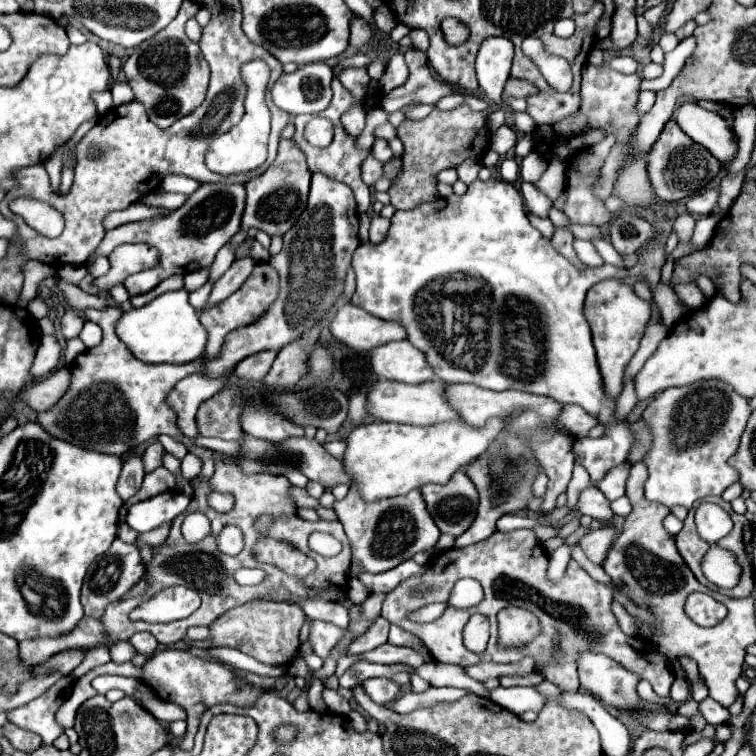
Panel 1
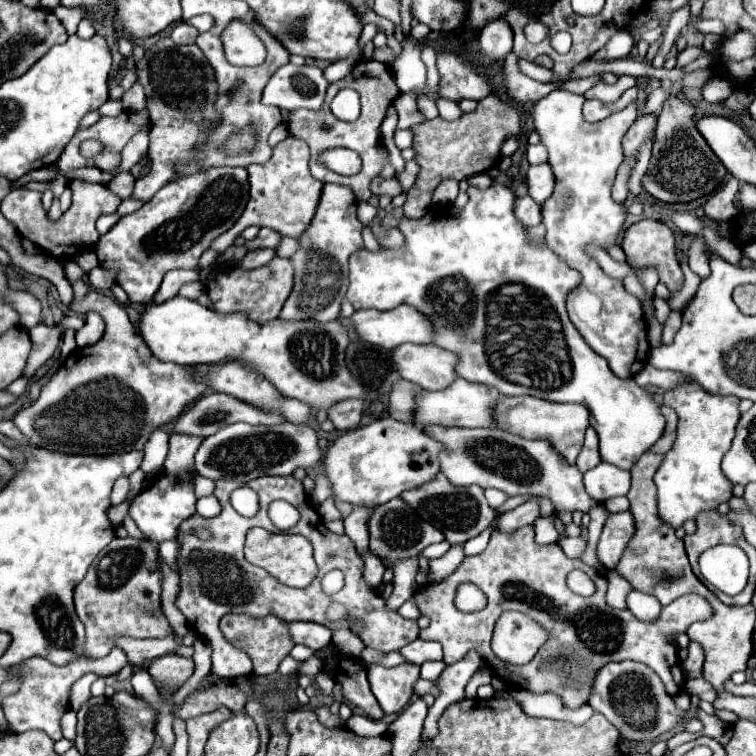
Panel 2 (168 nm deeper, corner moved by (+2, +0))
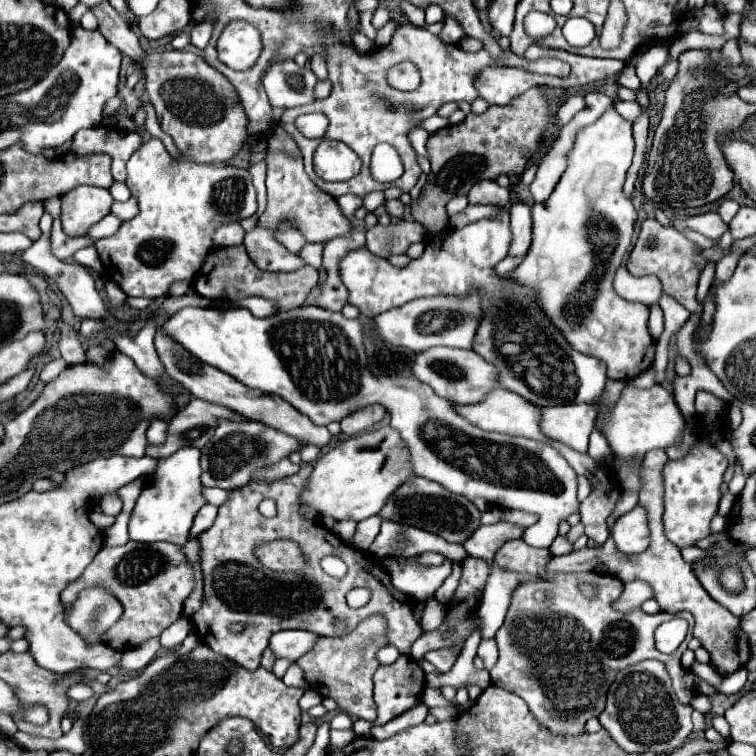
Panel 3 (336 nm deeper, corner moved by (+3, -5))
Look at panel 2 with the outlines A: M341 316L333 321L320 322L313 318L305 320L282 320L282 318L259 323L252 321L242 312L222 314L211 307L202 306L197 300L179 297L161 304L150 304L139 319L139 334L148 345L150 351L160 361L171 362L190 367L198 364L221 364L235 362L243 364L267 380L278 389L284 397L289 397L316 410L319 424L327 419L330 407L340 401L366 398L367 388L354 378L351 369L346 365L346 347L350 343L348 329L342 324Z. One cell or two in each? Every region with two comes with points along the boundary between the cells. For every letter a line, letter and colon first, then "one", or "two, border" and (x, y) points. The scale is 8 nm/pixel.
A: one

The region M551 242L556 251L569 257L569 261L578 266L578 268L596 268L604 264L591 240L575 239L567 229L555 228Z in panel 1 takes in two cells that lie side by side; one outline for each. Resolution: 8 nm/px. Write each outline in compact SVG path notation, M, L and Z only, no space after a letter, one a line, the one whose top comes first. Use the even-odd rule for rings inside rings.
M555 228L554 235L551 238L552 246L556 249L556 251L560 252L560 254L569 257L569 261L578 266L578 268L582 267L581 262L575 256L575 252L573 249L573 242L575 241L572 233L569 233L567 229L564 228Z
M575 239L573 249L582 267L596 268L604 264L602 257L596 252L591 240Z

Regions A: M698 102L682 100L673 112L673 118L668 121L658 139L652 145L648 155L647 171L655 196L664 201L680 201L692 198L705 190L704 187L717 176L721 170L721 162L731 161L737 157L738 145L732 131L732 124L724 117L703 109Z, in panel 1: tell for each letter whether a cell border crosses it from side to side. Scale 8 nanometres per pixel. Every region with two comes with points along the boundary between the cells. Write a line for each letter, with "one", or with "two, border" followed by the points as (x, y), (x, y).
A: two, border (673, 117), (677, 126), (686, 135), (703, 146), (720, 162)

